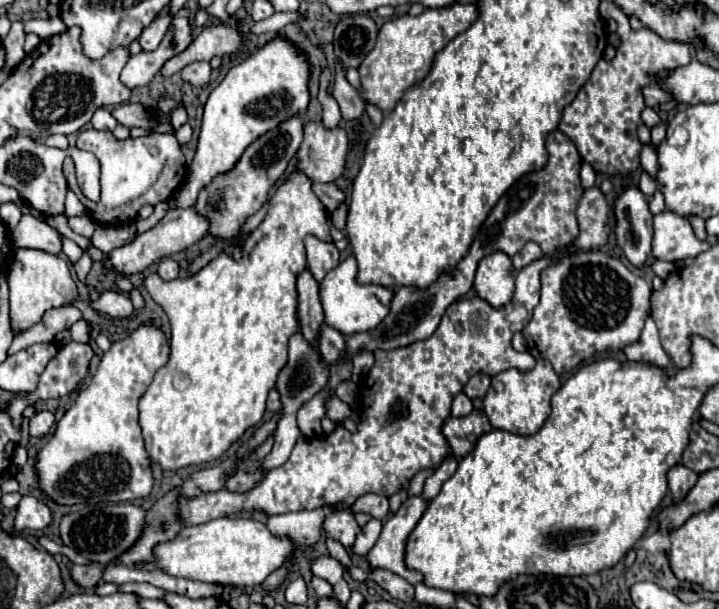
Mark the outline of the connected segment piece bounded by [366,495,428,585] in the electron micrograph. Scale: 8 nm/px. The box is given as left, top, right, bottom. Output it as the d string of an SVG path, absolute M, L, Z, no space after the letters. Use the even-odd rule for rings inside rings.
M422 495L408 497L402 503L398 513L394 513L384 523L380 539L376 541L374 549L366 557L372 567L388 569L388 571L404 577L412 585L422 581L422 575L418 571L410 571L404 567L404 545L406 545L410 531L416 527L422 513L426 511L426 507L428 507L428 503Z

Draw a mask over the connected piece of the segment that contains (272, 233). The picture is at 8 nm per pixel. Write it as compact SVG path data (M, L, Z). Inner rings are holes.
M292 173L270 197L266 219L242 243L244 255L240 259L220 253L192 279L162 281L158 273L142 279L142 285L166 311L172 325L170 361L154 375L154 381L140 399L140 427L146 451L162 469L176 471L218 459L248 427L264 417L266 397L274 389L282 365L286 365L286 345L300 329L296 281L298 273L306 269L304 239L312 235L318 241L332 243L330 229L328 211L314 197L310 181L300 173Z

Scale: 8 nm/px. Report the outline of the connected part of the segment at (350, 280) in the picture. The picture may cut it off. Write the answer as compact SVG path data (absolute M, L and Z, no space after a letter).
M346 257L336 269L332 269L324 281L320 283L320 299L326 315L326 323L346 337L354 333L364 333L382 323L382 317L390 311L390 297L394 297L394 289L384 285L362 285L356 281L358 263L354 257Z

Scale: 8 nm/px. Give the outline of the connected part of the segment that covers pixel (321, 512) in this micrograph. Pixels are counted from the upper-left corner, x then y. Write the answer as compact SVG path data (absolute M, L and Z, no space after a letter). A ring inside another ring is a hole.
M320 507L314 511L274 515L274 517L268 517L266 525L270 533L276 537L290 537L296 547L314 545L320 537L320 527L328 513L330 513L328 507Z

